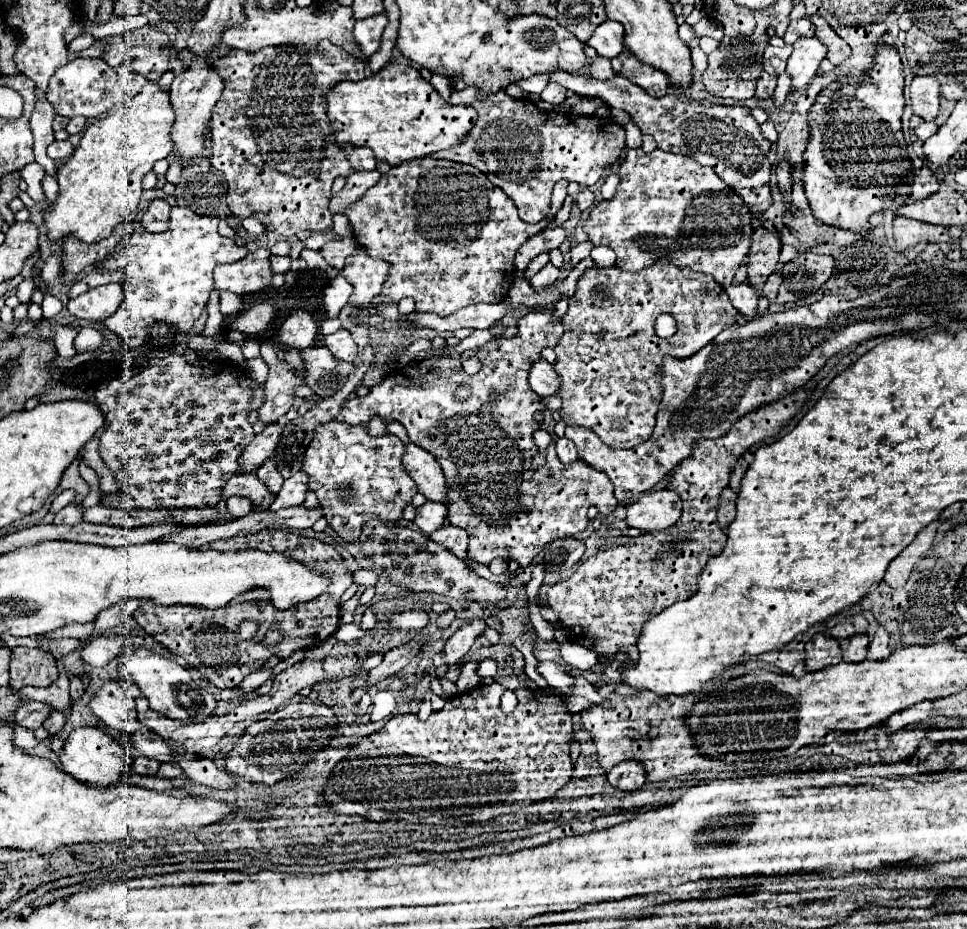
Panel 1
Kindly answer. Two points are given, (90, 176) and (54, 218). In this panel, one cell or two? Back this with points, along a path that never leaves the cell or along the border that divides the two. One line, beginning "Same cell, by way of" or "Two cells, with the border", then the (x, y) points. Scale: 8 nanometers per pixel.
Same cell, by way of (71, 214)

